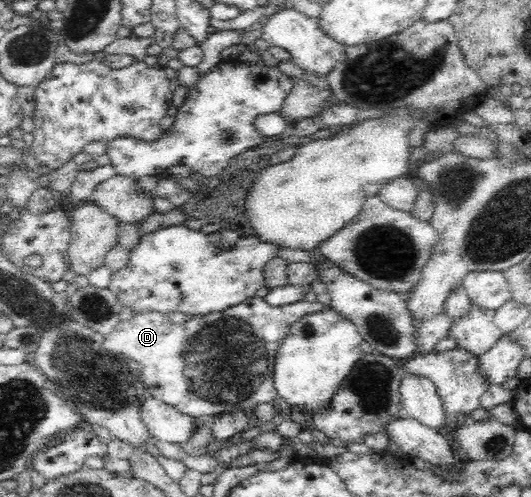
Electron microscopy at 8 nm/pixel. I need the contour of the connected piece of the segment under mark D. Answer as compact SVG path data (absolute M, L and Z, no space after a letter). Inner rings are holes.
M253 296L238 306L193 317L184 324L174 324L167 315L159 312L138 313L126 322L120 321L105 337L103 347L138 364L139 377L150 396L174 406L183 414L196 418L203 414L214 416L234 410L247 412L258 404L269 403L277 398L278 392L273 380L276 352L292 324L308 315L327 310L332 310L330 304L305 300L291 306L271 307L264 298Z

